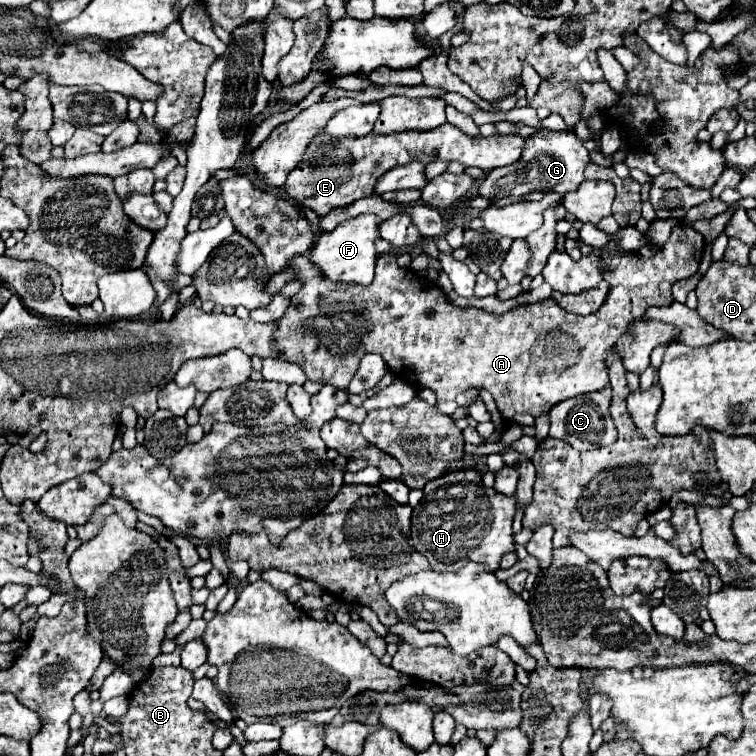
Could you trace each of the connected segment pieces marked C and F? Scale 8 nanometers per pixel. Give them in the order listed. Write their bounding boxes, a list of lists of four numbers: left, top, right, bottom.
[[549,388,617,452],[309,214,379,286]]

